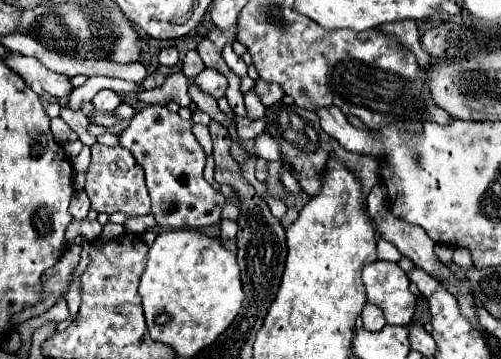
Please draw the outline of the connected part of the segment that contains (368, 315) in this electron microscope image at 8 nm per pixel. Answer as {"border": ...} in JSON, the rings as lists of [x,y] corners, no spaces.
{"border":[[[367,303],[361,311],[361,319],[363,319],[363,327],[367,331],[381,331],[383,325],[385,325],[385,317],[383,317],[383,311],[371,303]]]}

